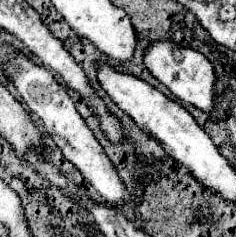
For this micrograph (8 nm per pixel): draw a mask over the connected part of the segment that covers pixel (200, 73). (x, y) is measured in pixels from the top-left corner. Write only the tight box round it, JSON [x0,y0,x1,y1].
[144,41,214,111]

